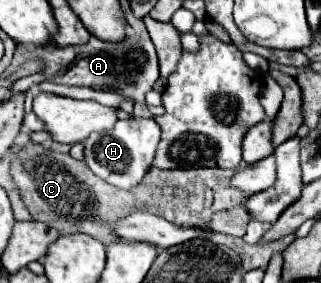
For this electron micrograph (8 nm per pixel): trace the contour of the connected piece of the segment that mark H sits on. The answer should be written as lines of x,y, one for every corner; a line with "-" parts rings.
130,117
126,121
116,121
116,125
110,131
92,133
84,141
84,161
106,183
120,189
132,189
152,167
158,141
160,141
160,127
154,119

